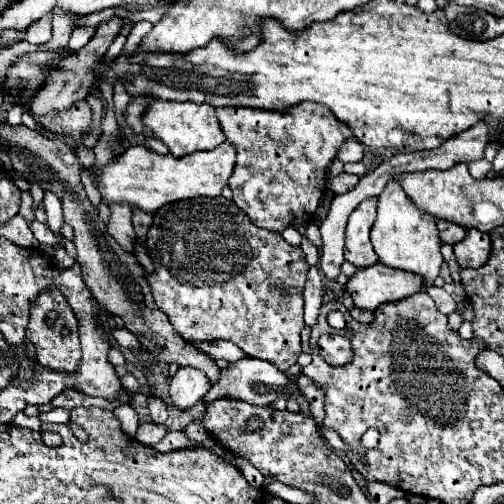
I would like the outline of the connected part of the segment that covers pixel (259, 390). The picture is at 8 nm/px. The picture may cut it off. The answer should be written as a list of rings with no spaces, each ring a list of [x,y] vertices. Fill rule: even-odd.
[[[243,358],[243,360],[231,362],[227,368],[221,370],[219,382],[215,382],[211,386],[211,390],[205,396],[205,402],[217,400],[217,398],[231,398],[231,400],[241,400],[241,402],[255,404],[255,406],[267,406],[267,404],[275,402],[279,396],[283,396],[283,398],[289,398],[289,396],[301,398],[301,392],[299,392],[297,384],[289,376],[279,372],[269,362],[255,360],[255,358]]]

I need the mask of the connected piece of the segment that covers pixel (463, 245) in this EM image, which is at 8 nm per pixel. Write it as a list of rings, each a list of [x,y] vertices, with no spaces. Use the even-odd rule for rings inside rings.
[[[467,230],[465,238],[453,246],[453,252],[457,256],[459,266],[481,268],[491,254],[489,236],[479,230]]]

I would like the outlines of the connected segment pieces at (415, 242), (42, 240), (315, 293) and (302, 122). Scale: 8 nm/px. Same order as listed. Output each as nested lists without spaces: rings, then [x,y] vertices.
[[[397,180],[389,182],[379,196],[379,210],[377,220],[371,228],[371,242],[381,264],[419,274],[425,280],[425,286],[431,286],[439,276],[443,256],[439,252],[441,240],[435,226],[435,216],[419,210],[403,192]]]
[[[33,220],[31,224],[29,224],[29,228],[31,228],[31,232],[35,234],[35,238],[39,240],[39,244],[47,244],[47,246],[55,246],[57,242],[59,242],[59,236],[47,226],[47,224],[41,224],[41,222],[37,222],[37,220]]]
[[[311,266],[307,270],[307,282],[305,282],[305,324],[313,326],[319,316],[319,308],[323,304],[323,280],[321,270],[317,266]]]
[[[303,101],[299,107],[289,107],[282,111],[251,110],[251,108],[217,108],[217,118],[221,122],[227,142],[237,146],[237,164],[229,178],[229,188],[233,190],[233,202],[249,216],[249,220],[265,230],[283,232],[285,228],[295,228],[297,232],[313,220],[327,184],[327,166],[337,156],[339,146],[353,136],[349,126],[339,122],[327,106],[319,102]]]

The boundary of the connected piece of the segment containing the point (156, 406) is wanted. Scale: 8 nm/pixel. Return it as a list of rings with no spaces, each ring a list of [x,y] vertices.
[[[149,396],[147,402],[149,402],[147,408],[151,412],[153,422],[155,424],[165,424],[165,420],[167,420],[167,406],[165,406],[165,402],[161,398],[157,398],[157,396]]]

